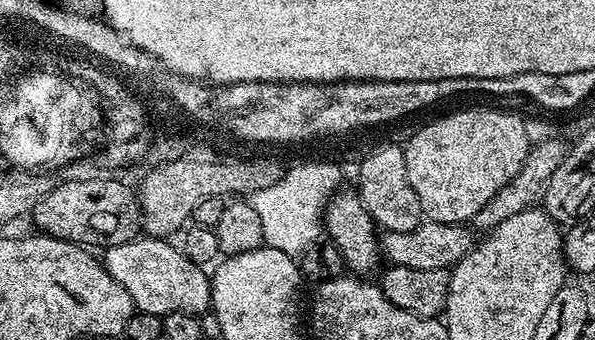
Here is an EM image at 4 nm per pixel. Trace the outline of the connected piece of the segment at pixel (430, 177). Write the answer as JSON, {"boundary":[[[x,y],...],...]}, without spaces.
{"boundary":[[[479,107],[476,111],[455,111],[427,123],[403,147],[405,173],[409,173],[409,185],[421,201],[424,216],[433,223],[466,224],[474,220],[477,209],[501,189],[521,169],[527,159],[527,127],[515,115],[507,111],[494,111],[491,107]]]}

